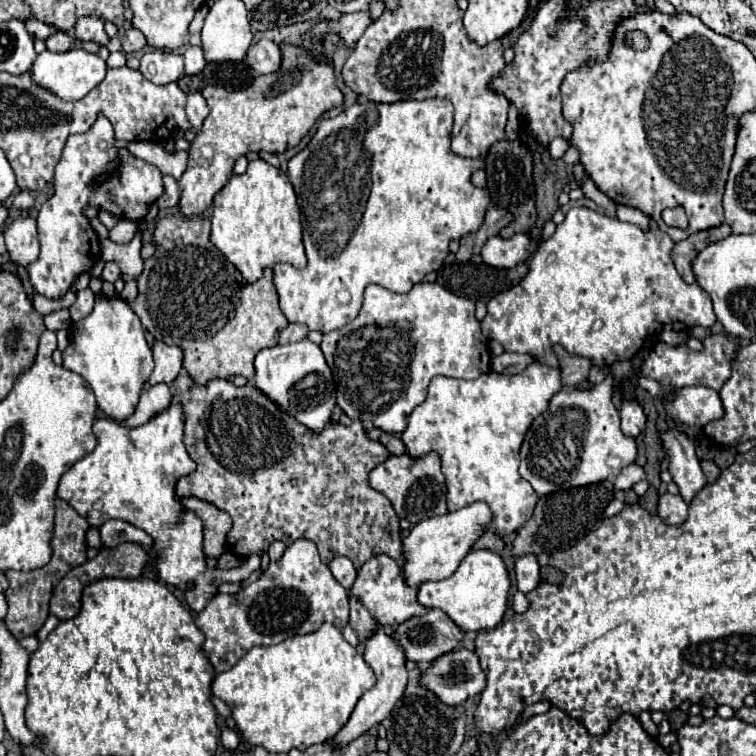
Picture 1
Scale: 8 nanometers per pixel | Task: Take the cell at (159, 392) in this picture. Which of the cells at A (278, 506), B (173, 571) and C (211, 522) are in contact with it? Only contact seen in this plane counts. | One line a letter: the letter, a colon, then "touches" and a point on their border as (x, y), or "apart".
A: touches (170, 393)
B: touches (146, 422)
C: apart

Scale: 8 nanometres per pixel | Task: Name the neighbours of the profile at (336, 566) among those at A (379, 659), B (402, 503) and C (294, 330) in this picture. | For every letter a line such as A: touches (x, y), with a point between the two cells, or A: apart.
A: apart
B: apart
C: apart

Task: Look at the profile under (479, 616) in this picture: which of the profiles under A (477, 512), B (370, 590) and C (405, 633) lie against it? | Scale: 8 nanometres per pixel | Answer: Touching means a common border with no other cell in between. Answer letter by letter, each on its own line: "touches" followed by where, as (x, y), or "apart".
A: touches (448, 576)
B: touches (418, 602)
C: touches (448, 617)

